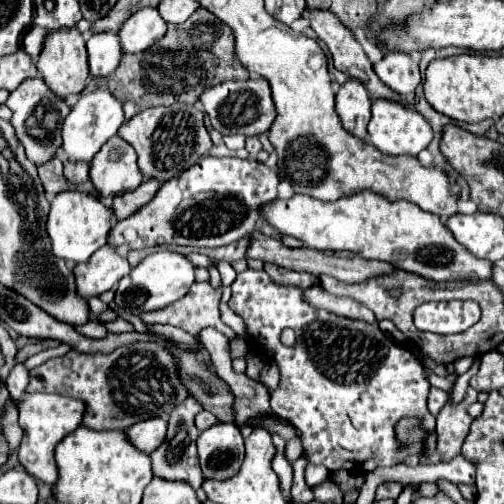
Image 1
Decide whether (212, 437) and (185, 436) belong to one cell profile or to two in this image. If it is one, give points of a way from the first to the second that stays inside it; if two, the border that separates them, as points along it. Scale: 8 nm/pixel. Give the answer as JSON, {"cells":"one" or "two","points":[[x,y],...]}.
{"cells":"two","points":[[200,432],[198,440],[196,441],[196,447],[198,450],[200,467],[202,468],[204,479]]}

